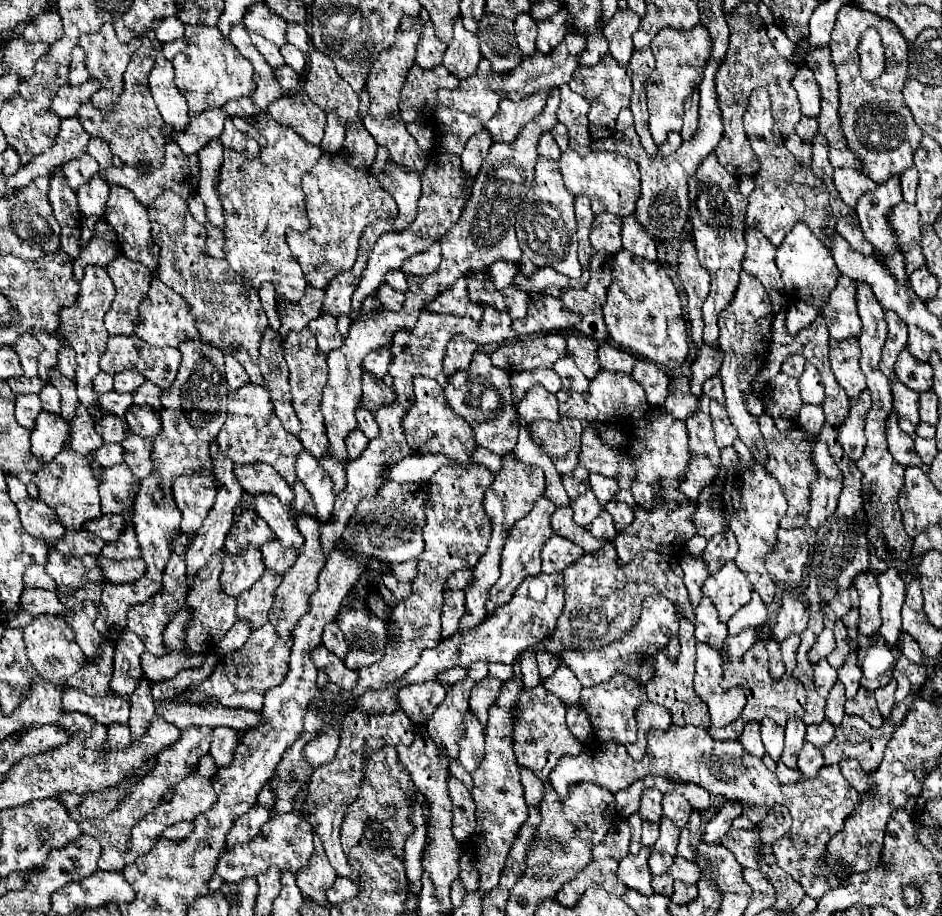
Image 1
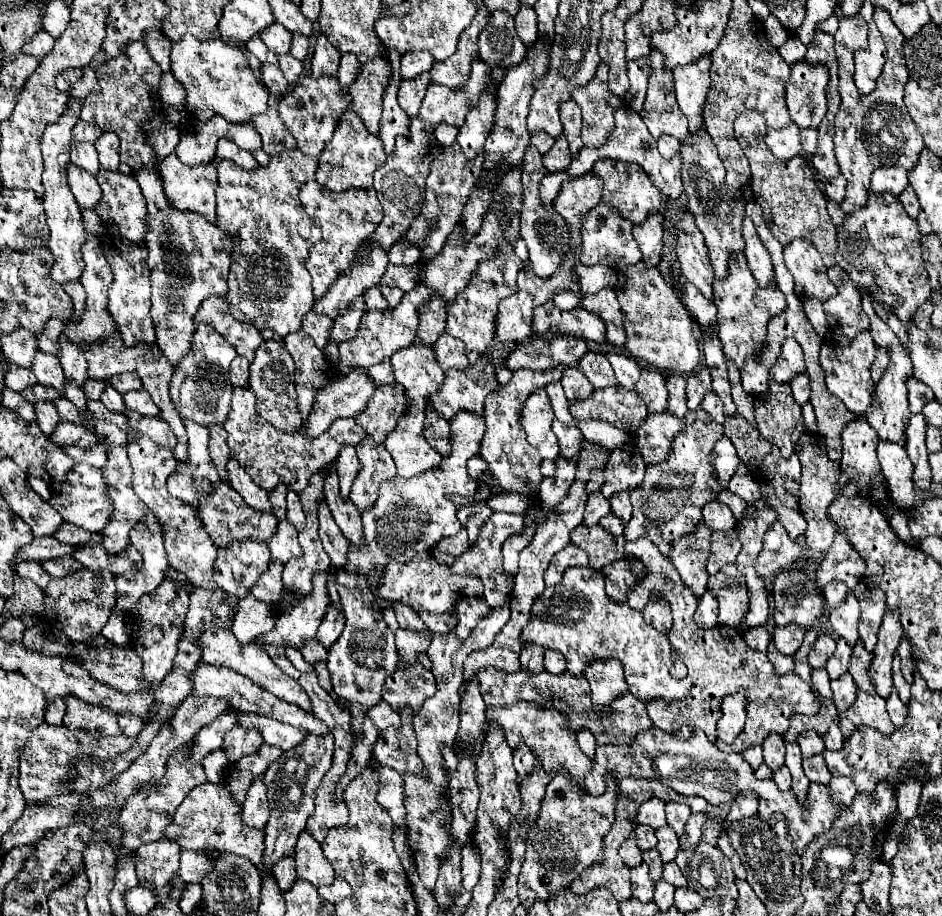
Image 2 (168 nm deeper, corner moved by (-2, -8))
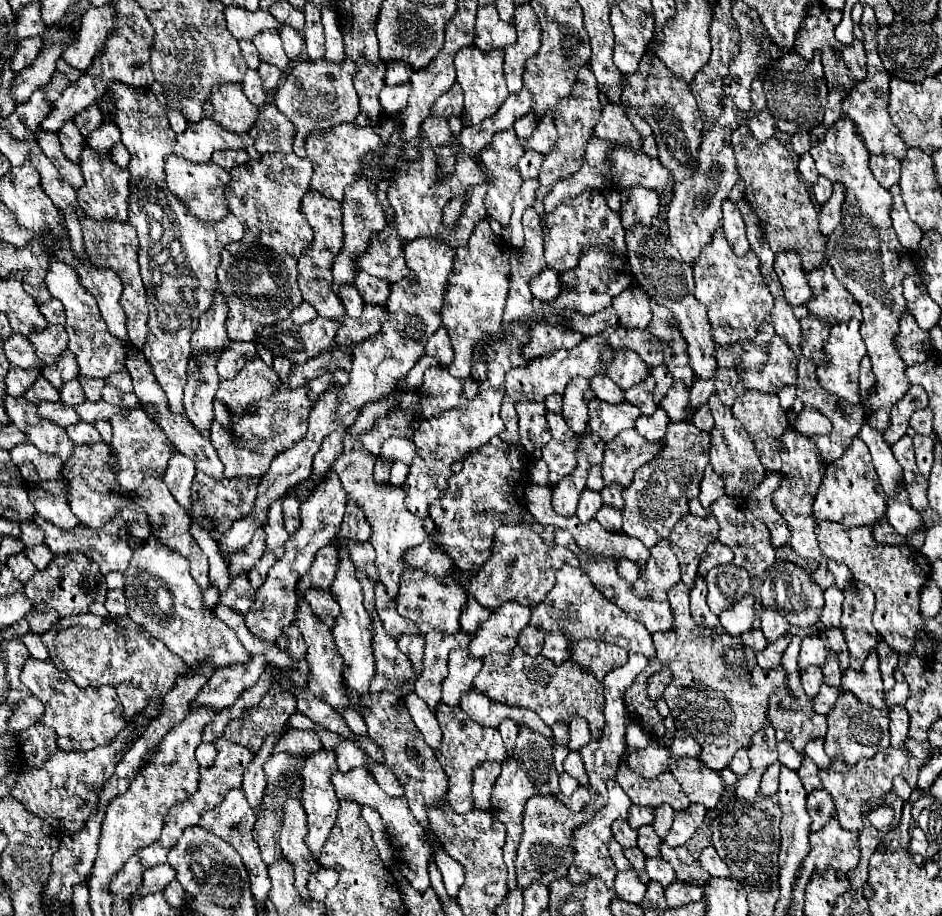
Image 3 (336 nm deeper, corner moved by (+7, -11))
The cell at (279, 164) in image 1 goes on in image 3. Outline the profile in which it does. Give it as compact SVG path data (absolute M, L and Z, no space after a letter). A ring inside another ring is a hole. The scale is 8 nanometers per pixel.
M274 154L262 156L260 160L250 160L230 172L234 180L226 186L228 208L244 226L244 238L234 242L228 252L222 252L222 260L218 264L218 284L222 294L226 296L226 304L230 308L226 318L226 330L230 340L246 340L252 342L258 338L258 332L266 324L274 324L278 320L286 320L290 312L302 302L302 294L296 282L296 262L298 256L312 244L312 228L308 226L306 216L300 210L302 198L308 192L312 164L308 158L298 158L296 154Z

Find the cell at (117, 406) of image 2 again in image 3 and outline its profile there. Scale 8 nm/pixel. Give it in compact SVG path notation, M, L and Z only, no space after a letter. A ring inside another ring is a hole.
M78 378L84 394L86 394L86 400L90 402L98 402L102 396L100 396L100 390L104 388L104 380L94 380L94 378Z

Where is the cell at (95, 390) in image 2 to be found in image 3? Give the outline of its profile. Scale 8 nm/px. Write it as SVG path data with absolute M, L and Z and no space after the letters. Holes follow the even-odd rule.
M70 380L68 384L64 384L60 388L60 400L64 404L68 404L68 406L78 406L78 404L82 404L86 400L84 392L82 392L82 388L78 384L78 380Z

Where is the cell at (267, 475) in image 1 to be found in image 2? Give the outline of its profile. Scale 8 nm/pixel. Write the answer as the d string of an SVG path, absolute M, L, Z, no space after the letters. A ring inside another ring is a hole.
M287 493L287 521L295 525L295 529L303 529L305 525L305 513L299 503L299 497L295 493Z

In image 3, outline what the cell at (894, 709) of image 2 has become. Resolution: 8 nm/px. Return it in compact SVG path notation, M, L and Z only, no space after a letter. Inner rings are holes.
M894 706L890 710L890 734L892 746L902 748L908 738L908 712L904 706Z

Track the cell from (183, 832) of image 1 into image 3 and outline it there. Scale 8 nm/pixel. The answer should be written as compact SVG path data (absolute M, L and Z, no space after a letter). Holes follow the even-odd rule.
M132 856L110 882L110 894L114 894L116 898L122 898L122 900L128 900L136 892L138 884L142 882L142 870L144 868L142 868L142 864L138 864L138 858Z

